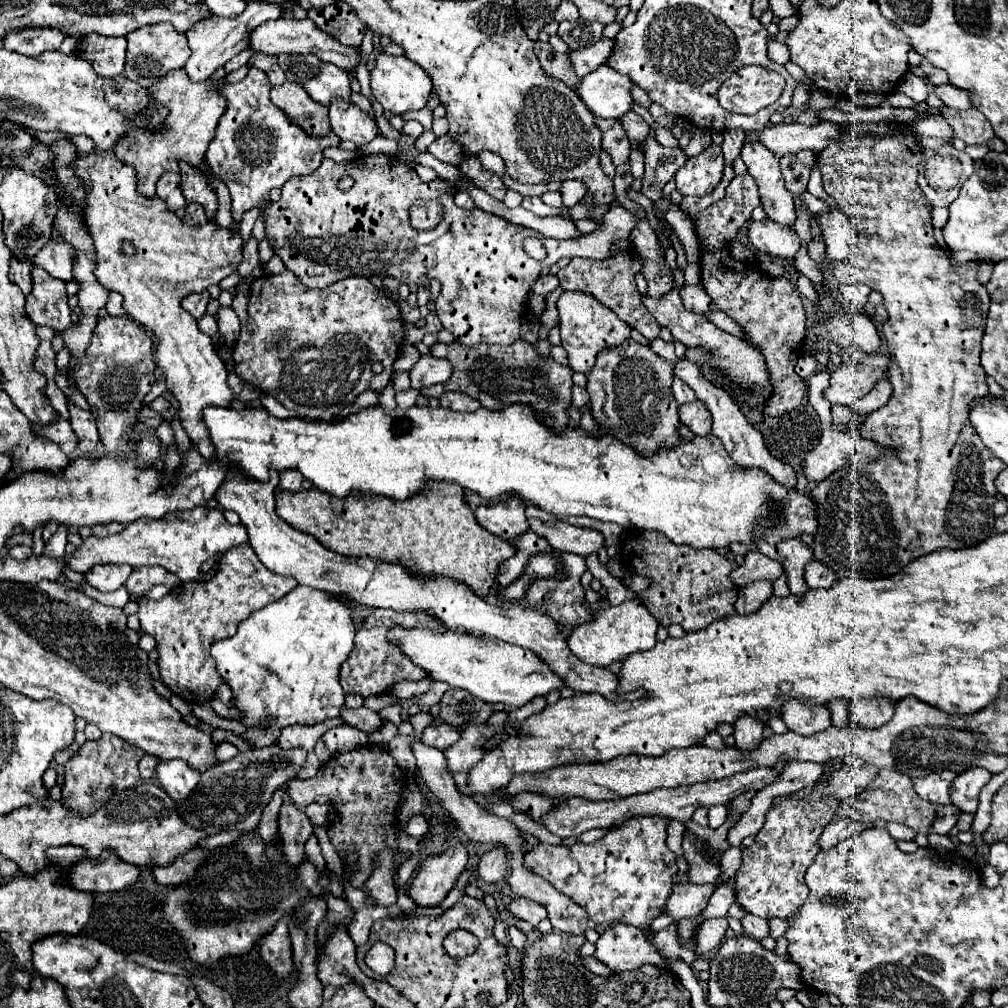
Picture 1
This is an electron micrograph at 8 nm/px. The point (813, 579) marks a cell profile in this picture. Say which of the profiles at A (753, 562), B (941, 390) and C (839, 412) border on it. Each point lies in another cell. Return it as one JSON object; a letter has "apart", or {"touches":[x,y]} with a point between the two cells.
{"A":"apart","B":{"touches":[827,566]},"C":"apart"}

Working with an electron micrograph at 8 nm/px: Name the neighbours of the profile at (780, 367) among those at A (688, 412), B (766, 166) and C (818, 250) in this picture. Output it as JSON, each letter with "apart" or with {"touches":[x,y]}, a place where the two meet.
{"A":"apart","B":{"touches":[756,185]},"C":"apart"}

